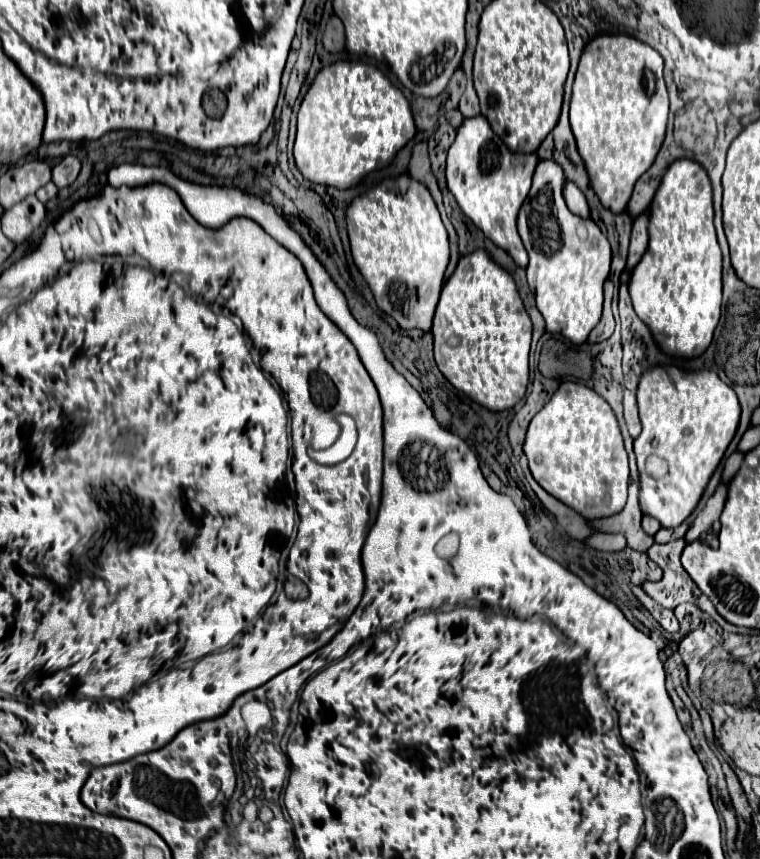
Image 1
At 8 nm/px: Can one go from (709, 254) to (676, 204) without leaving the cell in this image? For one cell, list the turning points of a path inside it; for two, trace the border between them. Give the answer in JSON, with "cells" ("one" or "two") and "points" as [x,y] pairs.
{"cells":"one","points":[[712,245],[693,221]]}

